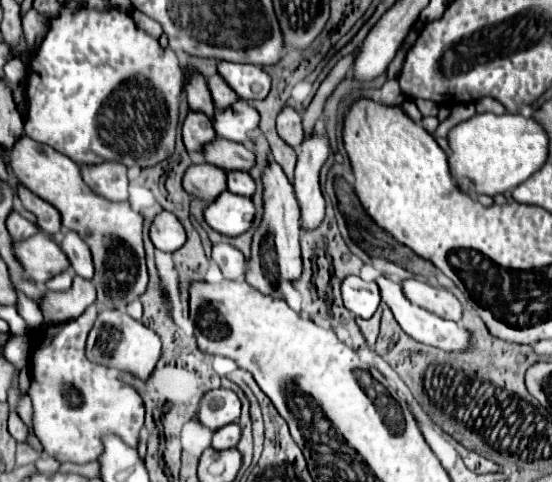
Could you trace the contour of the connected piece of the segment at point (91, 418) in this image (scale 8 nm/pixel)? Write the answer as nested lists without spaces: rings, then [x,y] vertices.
[[[88,306],[84,314],[62,324],[52,336],[50,344],[44,344],[42,328],[30,332],[30,388],[32,398],[32,428],[44,452],[60,462],[92,462],[102,454],[102,436],[114,432],[136,446],[140,430],[144,426],[144,402],[124,382],[116,370],[96,364],[86,358],[86,336],[96,318],[96,306]]]

